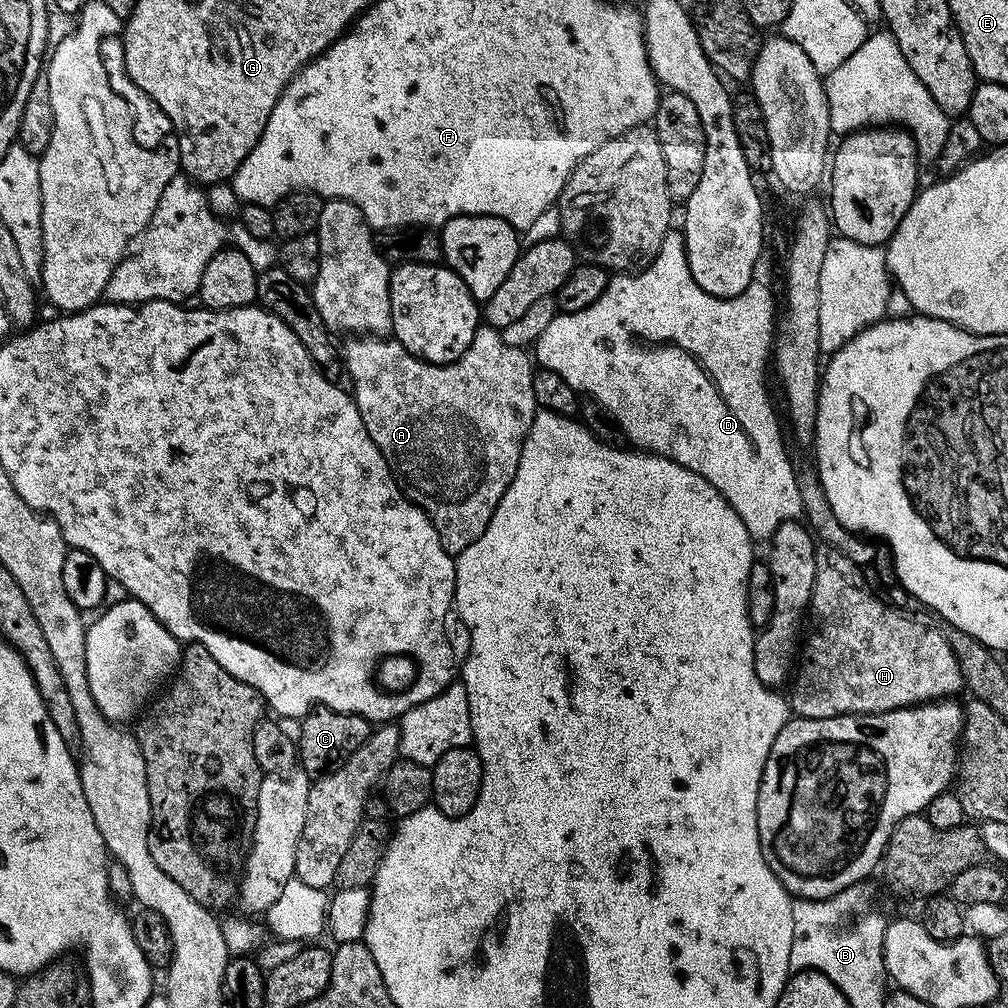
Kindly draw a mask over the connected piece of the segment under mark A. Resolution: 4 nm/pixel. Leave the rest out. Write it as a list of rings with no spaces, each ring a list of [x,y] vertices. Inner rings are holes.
[[[487,326],[476,329],[474,342],[470,342],[466,354],[462,354],[462,358],[458,358],[453,364],[427,364],[425,360],[419,360],[414,354],[410,354],[410,350],[406,350],[394,338],[352,336],[345,340],[348,341],[344,346],[341,345],[340,356],[346,376],[352,379],[350,395],[358,406],[358,414],[362,414],[362,426],[366,426],[366,434],[370,434],[370,438],[374,438],[374,446],[378,446],[378,450],[382,450],[392,471],[392,477],[395,478],[396,485],[400,487],[401,492],[428,515],[434,530],[438,530],[438,538],[442,538],[444,549],[453,558],[459,556],[462,550],[466,550],[466,546],[470,546],[474,542],[478,542],[478,538],[482,538],[486,526],[490,526],[490,518],[494,518],[494,510],[498,506],[498,502],[502,502],[502,494],[506,494],[506,490],[518,470],[518,462],[524,449],[524,439],[538,411],[538,405],[534,398],[534,378],[532,377],[533,357],[525,349],[507,344],[497,329]]]

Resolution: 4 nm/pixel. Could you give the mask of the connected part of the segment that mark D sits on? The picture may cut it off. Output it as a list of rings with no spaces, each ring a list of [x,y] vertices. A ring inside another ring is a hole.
[[[669,230],[666,238],[662,242],[662,246],[658,250],[658,254],[652,259],[652,263],[647,265],[639,274],[620,274],[615,278],[609,279],[608,289],[602,294],[602,298],[598,298],[598,302],[594,302],[585,309],[578,310],[577,313],[560,312],[554,318],[554,322],[550,322],[550,326],[546,326],[544,333],[538,337],[534,345],[534,360],[539,367],[549,368],[554,374],[558,374],[558,378],[562,378],[570,385],[578,394],[583,394],[585,397],[591,398],[599,402],[602,406],[606,406],[606,410],[610,410],[610,414],[618,422],[618,426],[623,430],[625,437],[629,441],[633,440],[637,449],[645,452],[653,452],[656,456],[665,456],[674,462],[678,462],[682,466],[686,466],[690,470],[694,470],[694,474],[698,474],[702,478],[706,478],[706,482],[710,482],[710,486],[714,486],[714,490],[718,490],[722,494],[722,498],[726,498],[726,502],[730,502],[732,509],[738,514],[738,518],[742,518],[742,522],[746,526],[746,530],[751,534],[753,541],[767,541],[771,536],[778,531],[787,520],[795,520],[801,515],[800,495],[798,494],[798,482],[796,481],[797,469],[792,468],[792,460],[788,457],[788,452],[784,449],[784,440],[780,437],[780,424],[776,421],[776,412],[772,409],[772,400],[768,397],[768,388],[764,385],[764,367],[769,367],[770,364],[770,349],[774,344],[774,312],[772,316],[772,292],[766,285],[760,282],[753,284],[743,292],[741,296],[735,296],[729,300],[723,300],[717,296],[706,294],[706,290],[702,290],[702,286],[698,286],[694,282],[694,278],[690,274],[690,266],[688,265],[688,255],[686,254],[686,246],[684,245],[683,235],[679,231]]]

